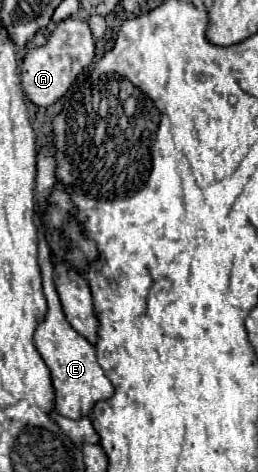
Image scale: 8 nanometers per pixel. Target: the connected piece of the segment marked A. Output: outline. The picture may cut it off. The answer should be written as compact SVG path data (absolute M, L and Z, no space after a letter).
M67 18L59 22L47 44L39 48L29 48L23 58L21 86L25 98L29 98L37 106L55 104L67 94L67 90L73 86L77 76L91 66L93 58L95 58L95 40L91 36L91 28L87 26L87 20Z

